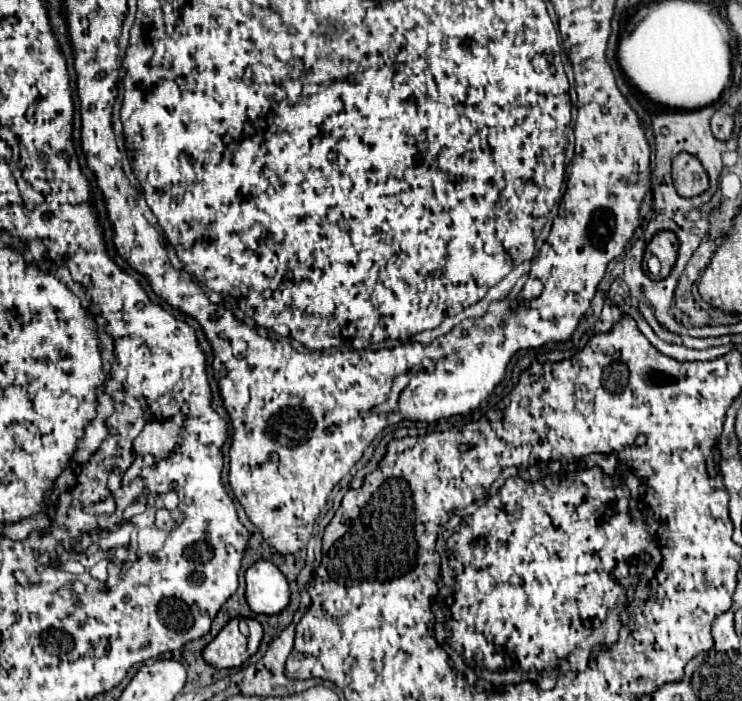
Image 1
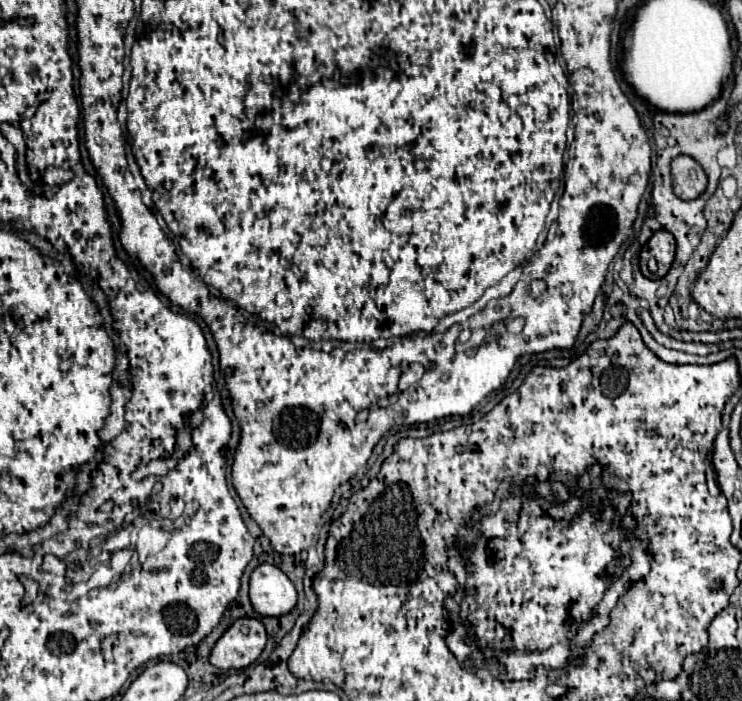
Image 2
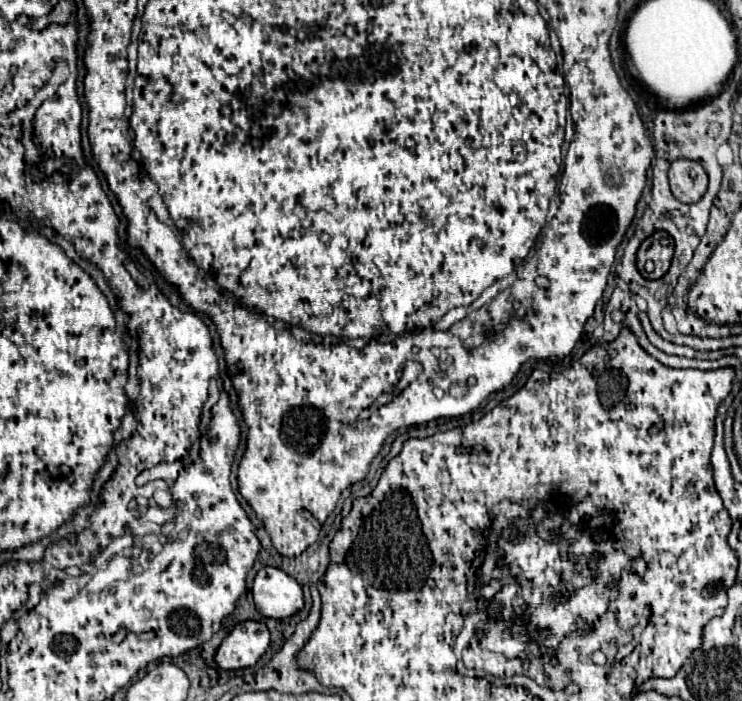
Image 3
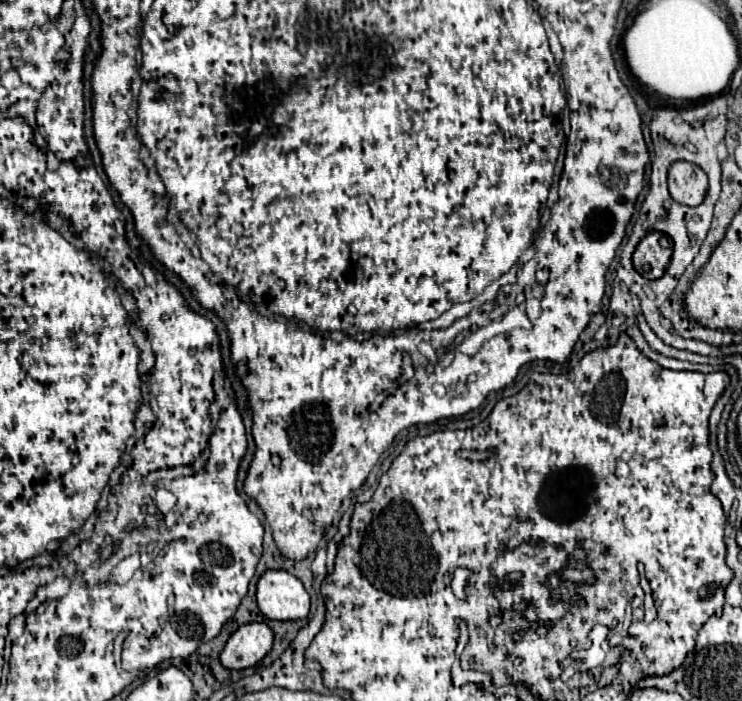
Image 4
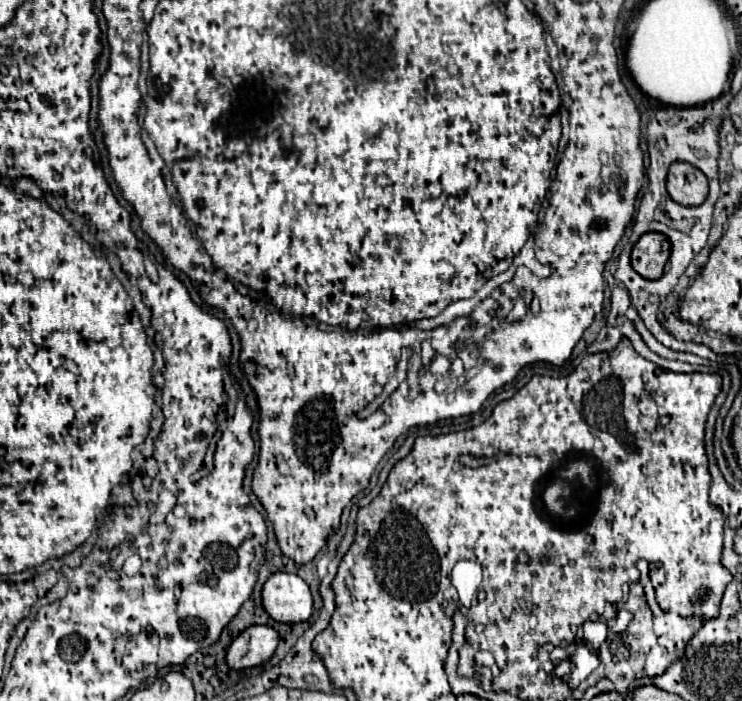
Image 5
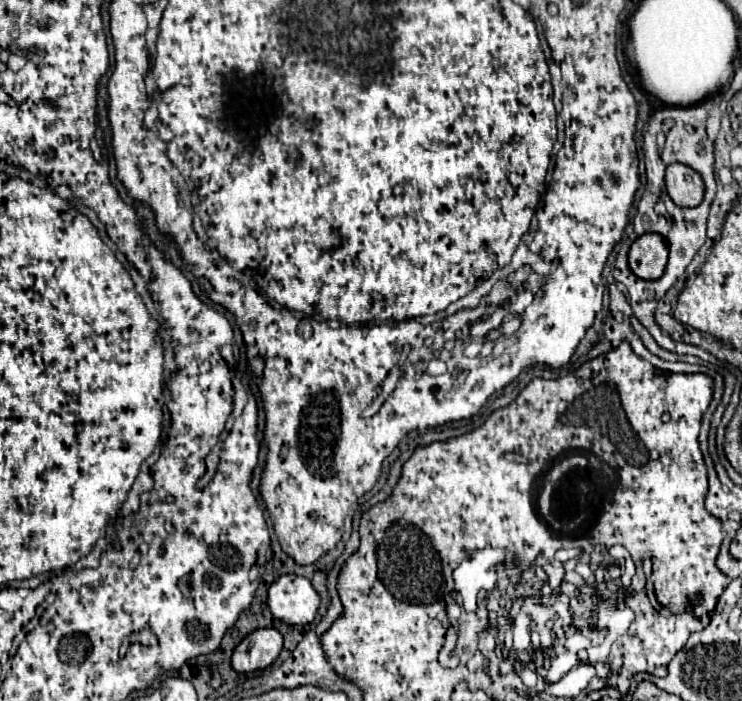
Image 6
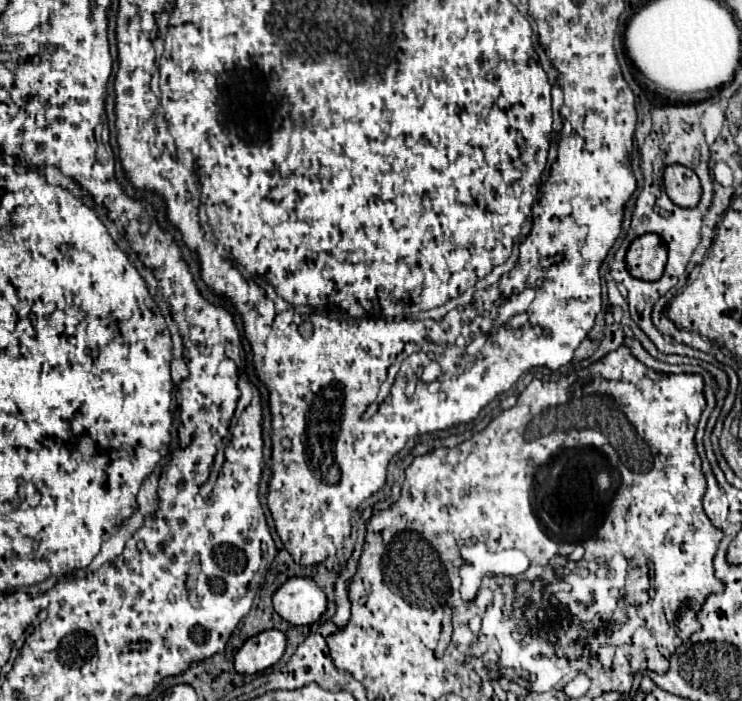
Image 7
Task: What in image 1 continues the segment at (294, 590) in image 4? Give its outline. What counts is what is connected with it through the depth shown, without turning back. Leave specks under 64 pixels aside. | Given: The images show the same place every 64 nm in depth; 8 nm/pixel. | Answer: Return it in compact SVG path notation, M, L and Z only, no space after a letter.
M258 560L246 570L246 602L254 614L278 614L288 600L288 580L272 562Z

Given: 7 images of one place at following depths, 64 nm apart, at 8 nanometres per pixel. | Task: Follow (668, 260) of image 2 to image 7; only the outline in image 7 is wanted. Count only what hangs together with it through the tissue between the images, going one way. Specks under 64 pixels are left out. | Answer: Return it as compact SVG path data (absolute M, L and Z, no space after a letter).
M658 234L638 236L626 254L628 272L640 280L658 280L666 266L666 246Z

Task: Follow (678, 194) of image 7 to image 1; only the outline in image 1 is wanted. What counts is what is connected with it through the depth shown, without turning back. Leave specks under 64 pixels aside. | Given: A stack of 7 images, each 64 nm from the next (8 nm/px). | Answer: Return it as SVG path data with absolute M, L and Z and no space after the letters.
M680 152L672 160L672 178L674 178L674 186L678 194L684 198L698 196L710 188L708 174L702 162L694 154L688 154L688 152Z

